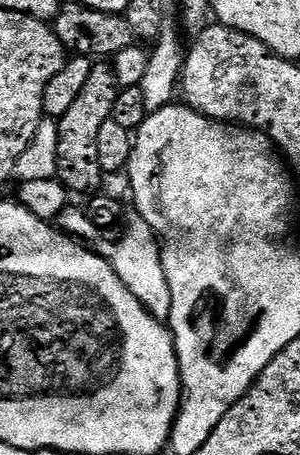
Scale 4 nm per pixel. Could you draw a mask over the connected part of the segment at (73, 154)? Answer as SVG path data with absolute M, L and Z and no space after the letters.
M93 65L90 72L90 80L86 80L86 85L82 88L82 95L89 97L88 111L85 114L73 112L59 119L60 139L58 140L58 164L56 168L59 181L69 191L77 190L78 193L84 194L87 190L94 189L99 184L100 178L102 179L96 148L98 128L100 123L105 121L106 116L111 115L116 103L117 93L118 83L115 69L111 65Z

